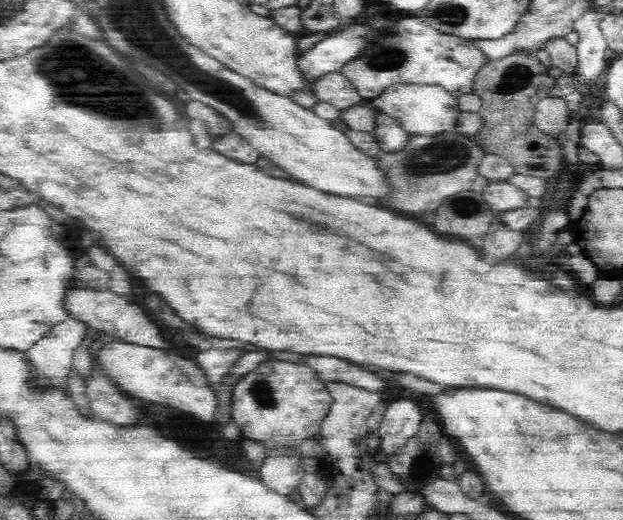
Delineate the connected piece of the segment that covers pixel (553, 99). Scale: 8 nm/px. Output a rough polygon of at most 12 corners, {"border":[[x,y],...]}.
{"border":[[568,98],[539,99],[534,121],[558,137],[570,115]]}

